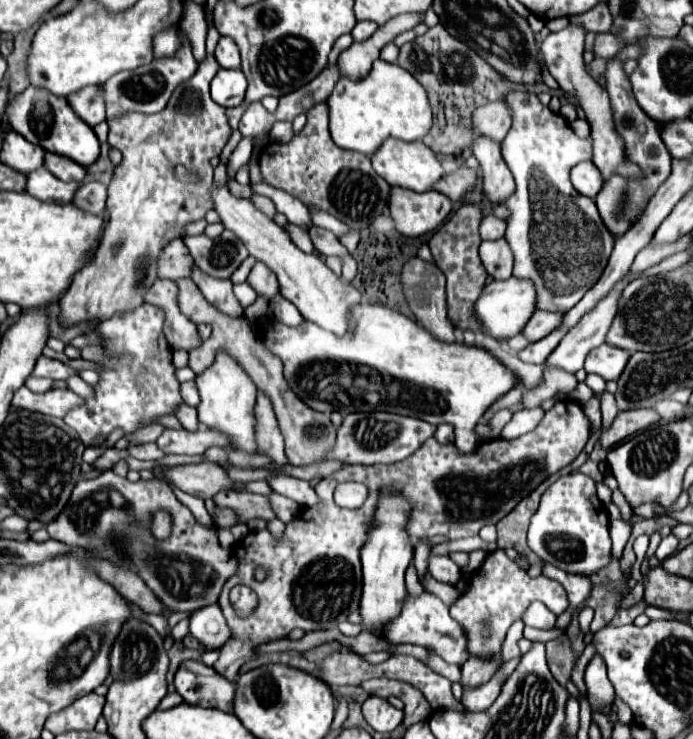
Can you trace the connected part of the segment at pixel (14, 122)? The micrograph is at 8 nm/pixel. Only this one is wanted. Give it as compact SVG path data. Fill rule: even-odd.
M29 86L19 96L15 96L15 100L9 100L7 118L15 132L47 152L67 156L85 168L99 158L99 140L93 128L89 124L83 124L83 120L79 120L75 112L71 112L67 100L59 100L59 96L51 96L51 92Z

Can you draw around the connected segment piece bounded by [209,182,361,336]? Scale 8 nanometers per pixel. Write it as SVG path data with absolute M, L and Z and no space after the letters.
M213 182L209 194L213 198L213 208L221 218L221 224L245 244L251 256L265 262L277 274L281 294L297 306L301 316L325 330L335 332L337 336L343 336L343 332L347 330L347 312L353 304L361 302L361 292L355 290L349 282L337 278L321 258L301 252L281 226L265 216L251 200L233 196L227 184L221 186Z

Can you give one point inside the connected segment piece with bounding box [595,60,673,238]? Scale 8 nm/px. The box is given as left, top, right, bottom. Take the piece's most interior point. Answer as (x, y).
(621, 200)

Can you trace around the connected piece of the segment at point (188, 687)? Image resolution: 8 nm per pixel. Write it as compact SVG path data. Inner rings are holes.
M183 662L175 674L175 688L187 704L233 712L237 682L227 680L203 662Z

